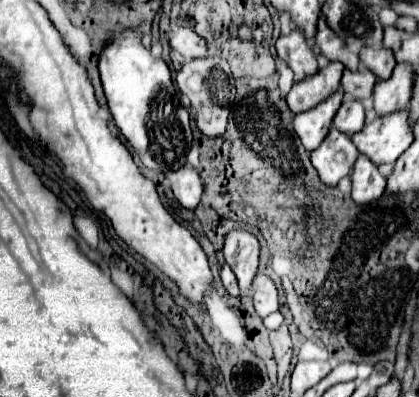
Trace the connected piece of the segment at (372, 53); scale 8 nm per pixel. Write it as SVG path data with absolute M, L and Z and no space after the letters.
M363 46L359 52L361 62L377 76L377 78L389 78L395 62L395 56L391 52L391 48L375 48L375 46Z

